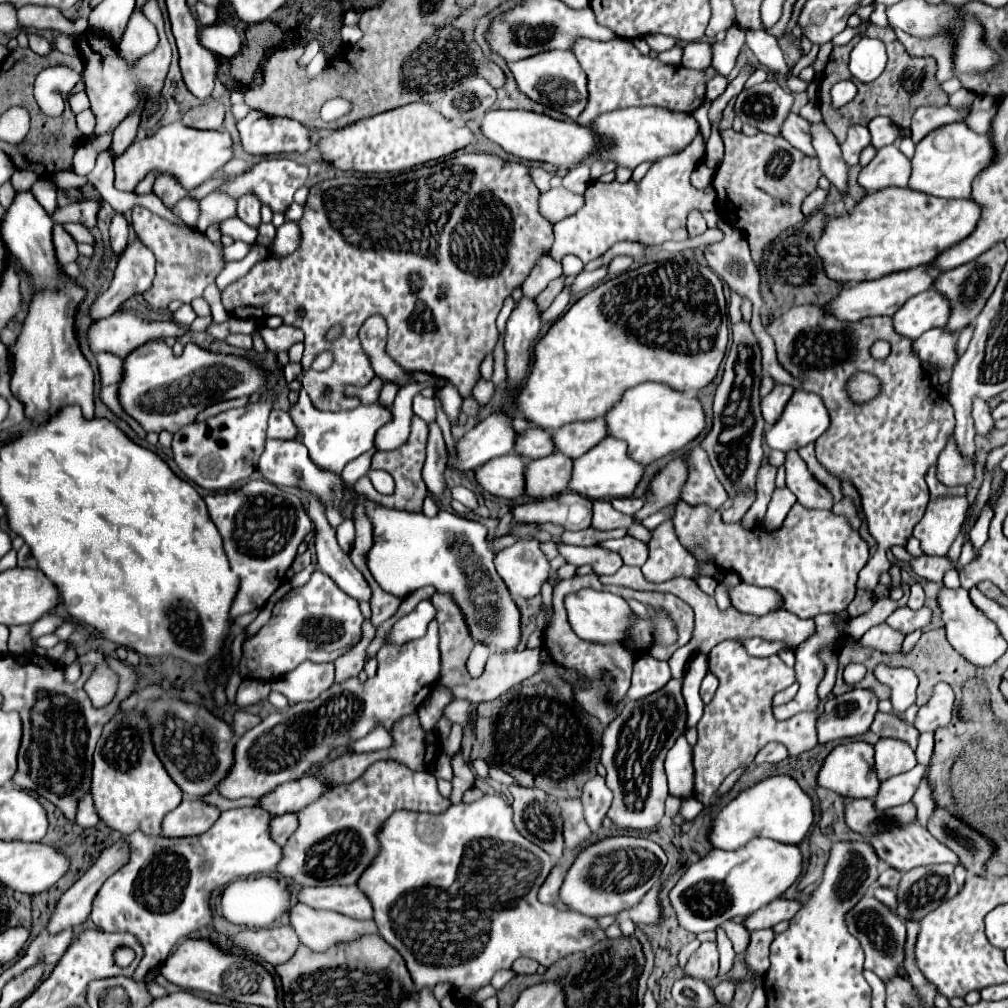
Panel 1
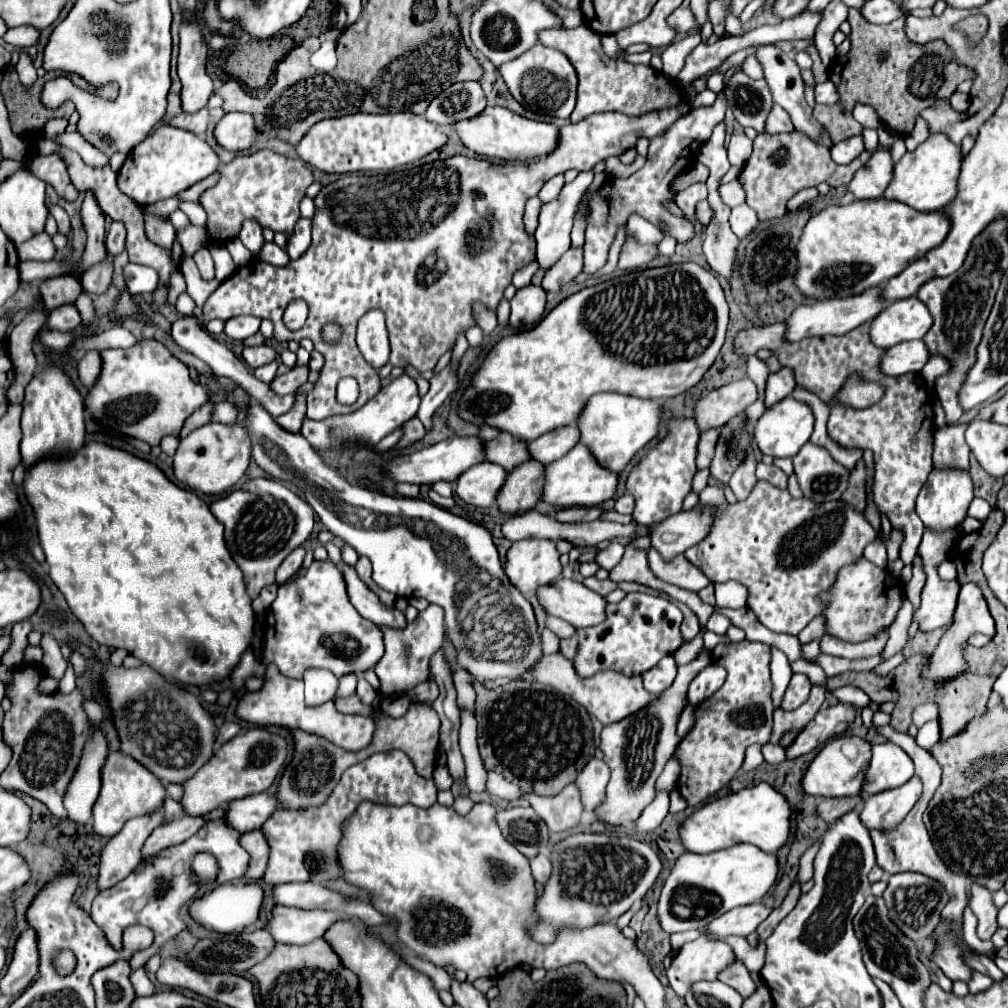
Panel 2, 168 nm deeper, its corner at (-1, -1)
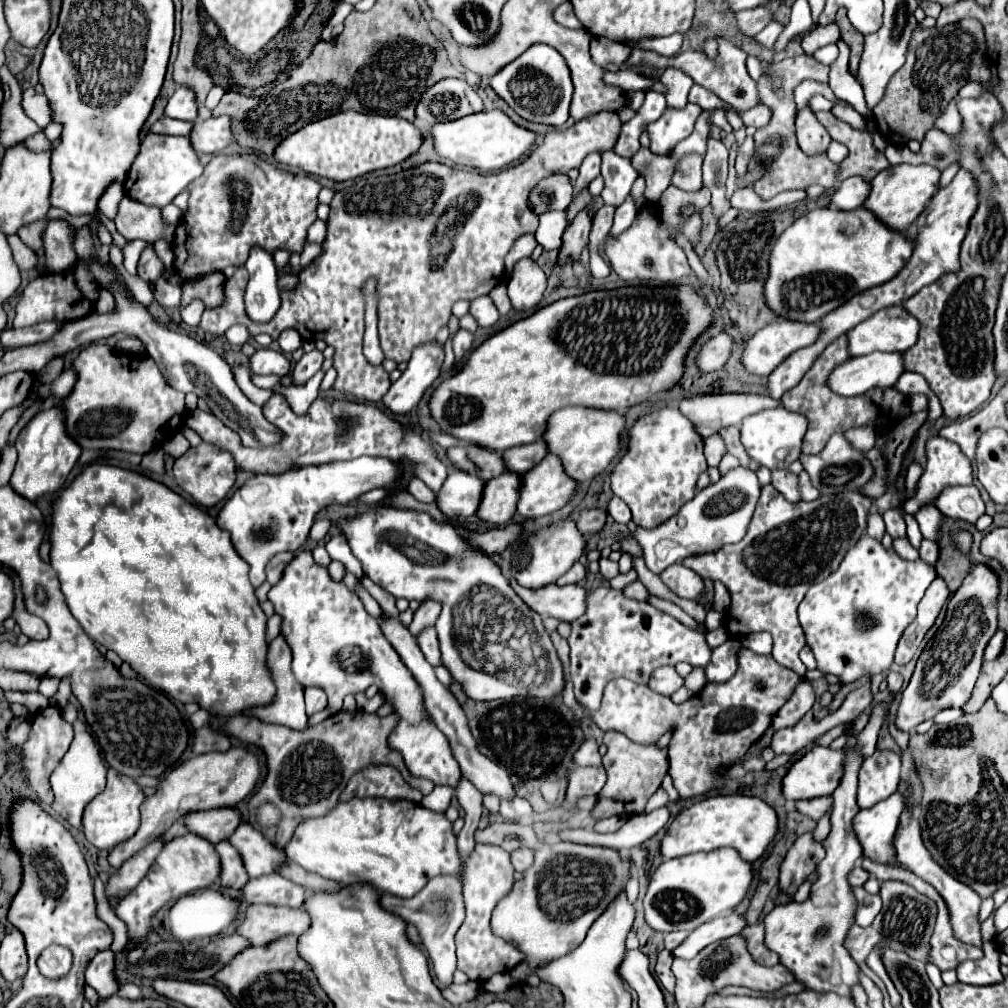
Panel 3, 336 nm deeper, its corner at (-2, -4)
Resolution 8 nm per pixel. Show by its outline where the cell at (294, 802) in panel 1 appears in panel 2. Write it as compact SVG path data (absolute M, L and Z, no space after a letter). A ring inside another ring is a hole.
M262 791L262 793L248 795L248 797L242 797L230 803L226 821L230 821L234 829L246 833L246 831L260 829L262 823L266 823L266 819L270 819L270 815L276 809L278 809L276 795Z

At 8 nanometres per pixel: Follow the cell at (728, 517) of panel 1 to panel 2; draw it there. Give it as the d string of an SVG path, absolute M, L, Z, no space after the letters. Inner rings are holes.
M750 451L750 455L746 457L746 463L742 463L742 467L738 467L738 471L734 471L734 475L732 475L730 483L728 483L730 489L734 491L736 499L746 499L750 495L752 487L756 485L754 471L756 471L756 457Z

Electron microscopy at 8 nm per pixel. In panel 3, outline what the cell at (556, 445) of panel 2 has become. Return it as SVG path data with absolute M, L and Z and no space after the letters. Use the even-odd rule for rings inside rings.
M537 440L531 444L523 444L523 446L513 446L505 452L501 452L501 458L509 472L523 474L523 470L529 470L545 454L547 454L547 450L543 450L543 440Z

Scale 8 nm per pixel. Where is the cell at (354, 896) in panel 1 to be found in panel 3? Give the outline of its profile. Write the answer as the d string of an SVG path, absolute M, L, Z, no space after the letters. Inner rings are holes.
M265 874L247 880L247 884L241 888L239 898L247 904L275 904L301 908L305 890L301 886L295 886L293 882L287 882L279 874Z

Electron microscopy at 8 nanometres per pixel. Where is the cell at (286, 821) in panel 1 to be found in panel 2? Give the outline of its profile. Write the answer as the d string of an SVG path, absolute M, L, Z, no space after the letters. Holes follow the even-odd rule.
M256 829L256 831L244 833L242 845L246 845L246 849L252 853L252 861L250 861L246 877L260 879L264 875L264 869L266 869L268 857L270 857L270 847L268 847L268 839L266 839L264 831Z

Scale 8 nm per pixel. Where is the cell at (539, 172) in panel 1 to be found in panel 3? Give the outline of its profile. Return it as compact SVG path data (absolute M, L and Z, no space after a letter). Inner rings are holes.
M551 174L535 184L529 192L527 206L533 214L543 214L547 210L565 210L571 204L573 186L567 174Z

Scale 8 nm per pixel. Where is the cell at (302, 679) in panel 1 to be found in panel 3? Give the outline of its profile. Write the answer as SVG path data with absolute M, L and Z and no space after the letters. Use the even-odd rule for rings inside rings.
M305 688L305 704L307 704L307 714L315 714L325 710L327 706L327 694L319 688Z

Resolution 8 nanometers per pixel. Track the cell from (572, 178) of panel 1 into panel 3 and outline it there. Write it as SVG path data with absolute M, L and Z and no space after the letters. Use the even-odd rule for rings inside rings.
M613 150L603 152L601 174L605 178L601 198L604 204L616 208L627 198L627 194L631 192L631 186L633 186L635 178L639 176L635 172L635 168L631 166L631 160L615 154Z

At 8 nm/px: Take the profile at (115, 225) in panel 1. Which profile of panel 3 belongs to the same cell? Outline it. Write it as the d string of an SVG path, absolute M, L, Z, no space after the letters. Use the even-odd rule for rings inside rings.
M103 292L101 298L99 298L99 304L95 306L95 310L97 310L99 314L105 314L105 312L115 310L115 298L113 298L109 292Z

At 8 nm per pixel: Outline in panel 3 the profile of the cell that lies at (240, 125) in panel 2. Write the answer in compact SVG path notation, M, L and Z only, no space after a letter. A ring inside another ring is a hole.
M211 116L209 120L195 122L193 130L189 134L191 146L197 154L217 154L227 144L233 142L231 138L231 118L227 116Z

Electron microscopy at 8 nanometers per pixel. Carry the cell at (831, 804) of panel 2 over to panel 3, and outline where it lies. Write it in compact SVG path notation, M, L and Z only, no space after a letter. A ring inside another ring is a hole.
M819 796L819 798L811 798L811 800L799 800L795 804L795 808L803 816L819 820L823 816L823 812L827 812L831 808L831 796Z

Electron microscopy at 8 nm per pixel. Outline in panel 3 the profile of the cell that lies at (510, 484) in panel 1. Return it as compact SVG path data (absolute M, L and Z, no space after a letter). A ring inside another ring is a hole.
M449 468L449 476L435 496L439 510L449 518L469 518L479 506L479 494L483 492L483 480L471 478L471 474L459 474Z

